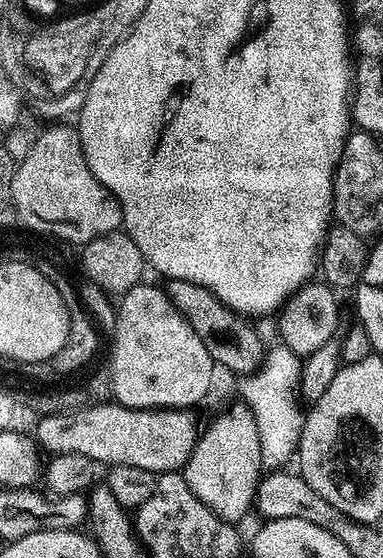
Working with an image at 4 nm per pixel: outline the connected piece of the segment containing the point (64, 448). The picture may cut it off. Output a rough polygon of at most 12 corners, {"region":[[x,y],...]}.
{"region":[[93,404],[43,415],[46,454],[155,474],[185,468],[200,435],[185,408]]}

